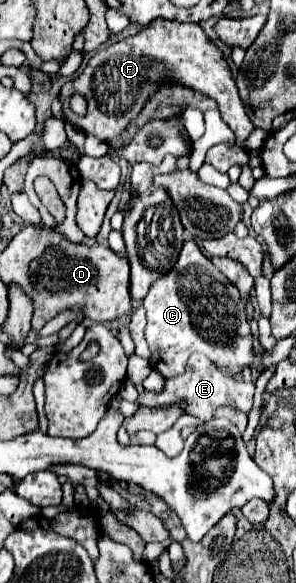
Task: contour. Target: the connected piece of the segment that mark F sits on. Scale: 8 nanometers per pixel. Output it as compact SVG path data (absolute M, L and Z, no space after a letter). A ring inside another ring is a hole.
M159 19L153 21L153 25L147 25L141 33L99 49L89 59L85 71L61 87L59 97L63 103L63 113L73 125L91 135L97 135L103 141L109 141L117 137L131 119L137 117L149 95L155 93L159 89L159 83L165 79L177 79L179 83L185 83L187 87L215 99L221 117L235 133L237 143L247 141L253 131L253 123L245 113L245 105L237 93L229 65L197 23ZM75 93L85 95L87 99L87 113L83 117L79 117L69 107L69 97Z

